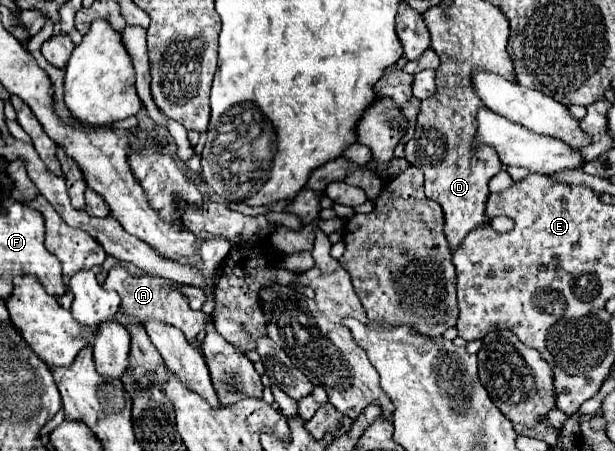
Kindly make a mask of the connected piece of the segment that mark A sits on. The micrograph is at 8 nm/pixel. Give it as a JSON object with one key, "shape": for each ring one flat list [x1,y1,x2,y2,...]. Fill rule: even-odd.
{"shape":[[117,263,109,271,103,287,117,291,119,297,121,297,123,311,129,313,129,315,133,315,137,321,143,323,145,317,153,317,157,321,165,321,169,325,175,325,175,327,179,327,185,333,185,337,189,337,189,343,193,343,193,339,197,337,197,333,207,327,209,315,203,313,203,311,193,311,189,307,189,299,181,293,181,285,173,283,171,279,155,277,155,275,145,273,145,271,143,271,143,275,131,275,129,269,125,267,125,263]]}

